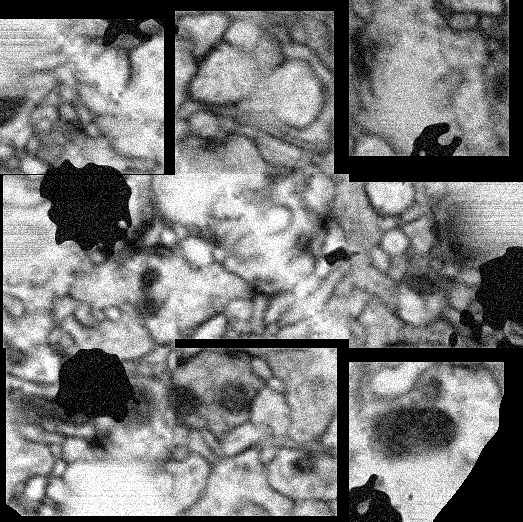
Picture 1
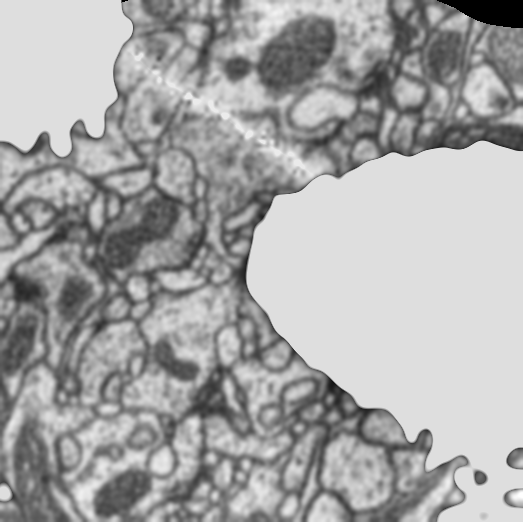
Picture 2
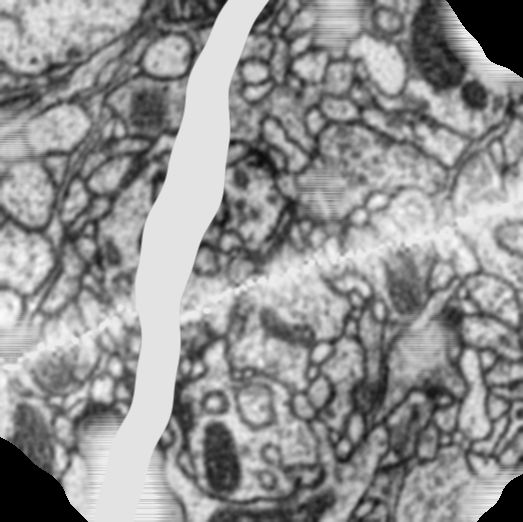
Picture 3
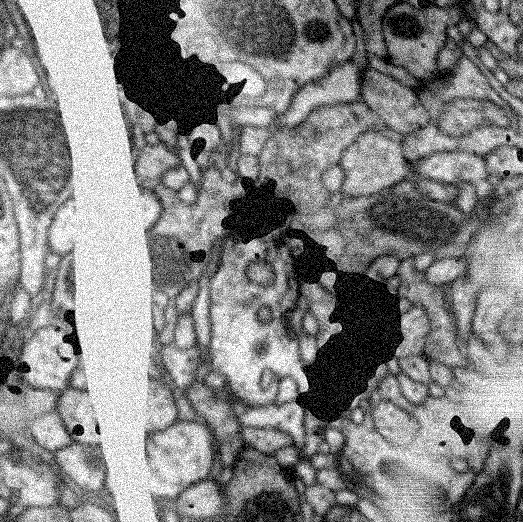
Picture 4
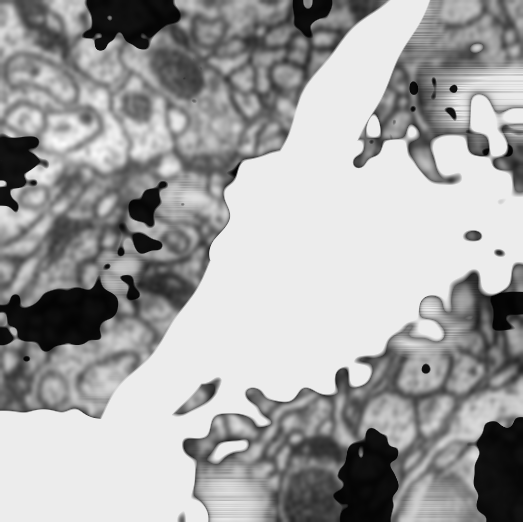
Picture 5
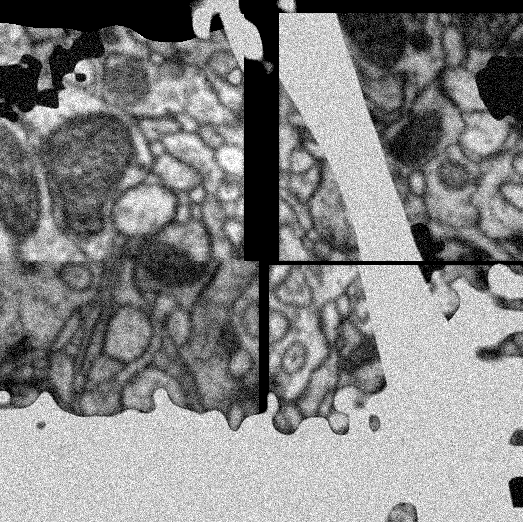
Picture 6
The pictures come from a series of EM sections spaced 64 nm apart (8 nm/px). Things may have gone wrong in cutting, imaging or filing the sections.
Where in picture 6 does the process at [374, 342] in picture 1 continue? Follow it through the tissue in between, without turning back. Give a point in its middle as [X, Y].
[302, 160]

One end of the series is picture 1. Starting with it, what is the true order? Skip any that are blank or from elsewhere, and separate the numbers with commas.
1, 2, 3, 4, 5, 6

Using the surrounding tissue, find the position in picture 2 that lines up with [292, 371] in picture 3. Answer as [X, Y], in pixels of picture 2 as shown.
[141, 386]

